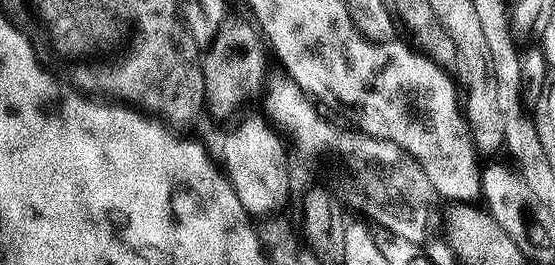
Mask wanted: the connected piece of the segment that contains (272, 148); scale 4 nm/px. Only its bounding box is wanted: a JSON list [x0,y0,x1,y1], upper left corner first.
[221,128,291,219]

